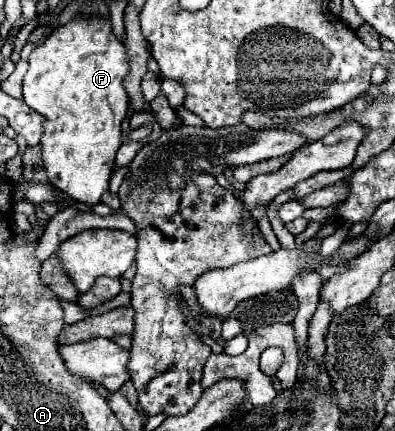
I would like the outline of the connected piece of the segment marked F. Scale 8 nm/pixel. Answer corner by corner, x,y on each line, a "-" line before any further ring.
75,16
71,18
67,24
55,28
45,40
43,44
35,46
35,50
31,52
31,58
29,58
29,70
25,74
25,80
23,80
23,100
29,108
33,108
35,112
43,114
47,118
45,122
45,132
43,132
43,138
41,138
41,148
43,148
43,162
45,162
45,172
47,172
47,178
49,182
63,190
65,194
69,194
71,198
83,202
83,204
99,204
101,202
101,196
109,190
109,176
111,176
111,170
113,170
113,160
115,160
115,152
119,150
121,146
121,122
125,120
127,116
127,106
129,106
129,98
127,98
127,92
125,92
125,86
123,86
123,80
125,76
129,74
129,58
127,58
127,50
123,46
123,42
117,40
117,36
113,34
111,30
111,22
109,18
105,16

